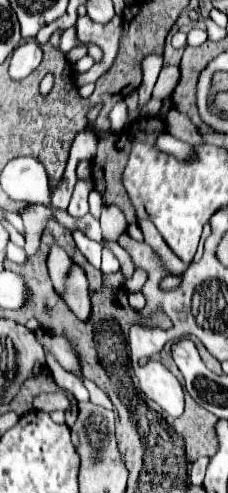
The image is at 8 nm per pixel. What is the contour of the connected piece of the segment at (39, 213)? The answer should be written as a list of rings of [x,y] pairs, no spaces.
[[[31,204],[21,214],[21,218],[25,224],[25,252],[27,256],[31,256],[39,246],[39,236],[43,232],[43,226],[47,224],[49,218],[53,218],[53,212],[41,204]]]

